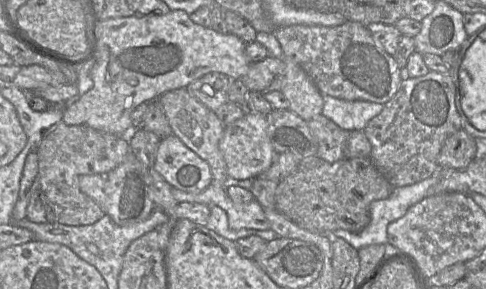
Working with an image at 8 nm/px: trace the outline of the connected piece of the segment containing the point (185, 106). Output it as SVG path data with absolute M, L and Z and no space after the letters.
M186 88L167 91L159 96L157 100L162 107L173 134L186 147L208 163L214 183L225 187L228 179L227 167L219 149L219 143L223 136L225 126L216 114L195 97L191 96Z

